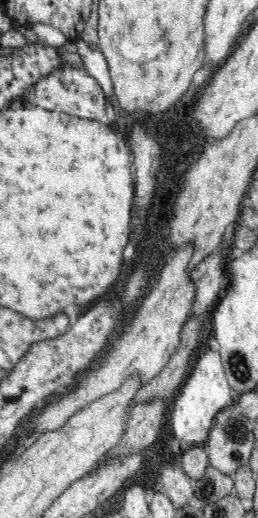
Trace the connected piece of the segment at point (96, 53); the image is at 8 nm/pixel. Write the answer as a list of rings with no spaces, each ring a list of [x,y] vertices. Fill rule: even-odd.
[[[82,39],[76,41],[76,43],[77,52],[82,59],[82,65],[84,65],[85,70],[99,81],[103,92],[105,93],[106,101],[109,101],[110,104],[117,109],[118,104],[114,99],[115,93],[113,92],[113,81],[110,77],[110,70],[104,54],[100,49],[90,49],[88,43],[84,42]]]

